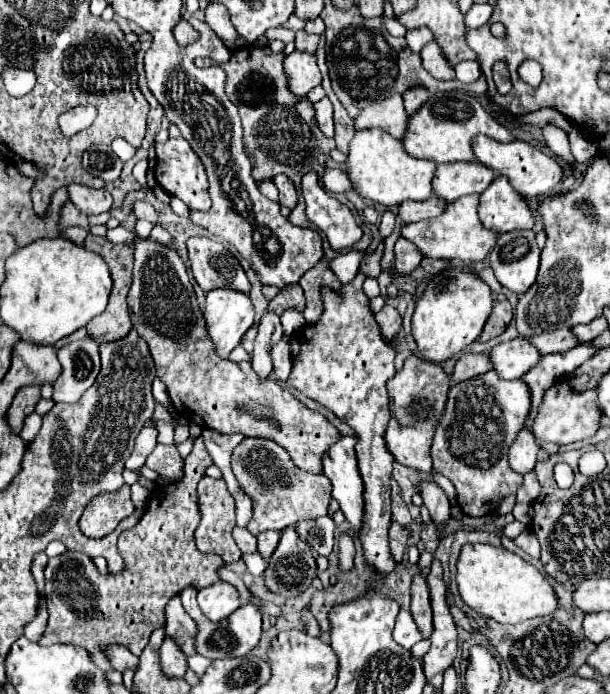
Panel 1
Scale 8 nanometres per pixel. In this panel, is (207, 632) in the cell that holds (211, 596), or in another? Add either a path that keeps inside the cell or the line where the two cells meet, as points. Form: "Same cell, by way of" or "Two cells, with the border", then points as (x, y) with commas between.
Two cells, with the border (199, 590), (197, 602), (200, 611), (203, 613), (203, 618), (208, 618), (211, 622), (227, 619), (238, 607), (241, 607), (241, 604)

